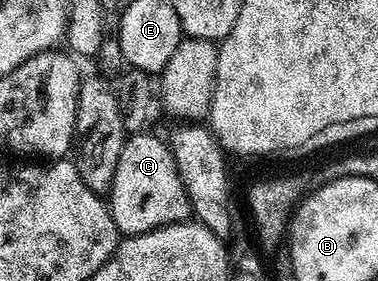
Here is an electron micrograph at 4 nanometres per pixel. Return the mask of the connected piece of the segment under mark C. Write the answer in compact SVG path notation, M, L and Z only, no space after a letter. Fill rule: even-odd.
M141 130L126 139L115 168L113 188L107 195L109 212L122 237L147 234L168 224L184 224L191 216L172 147L150 132Z

